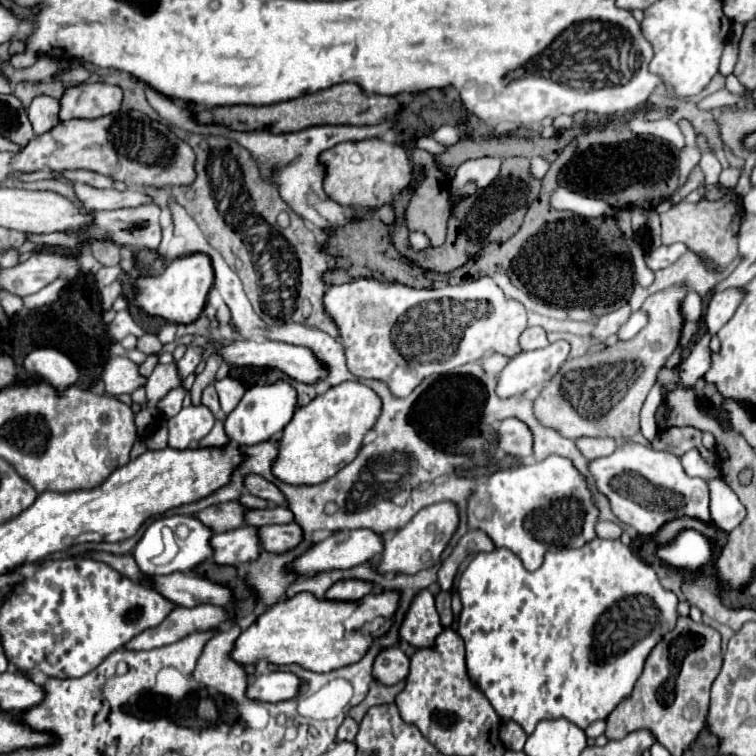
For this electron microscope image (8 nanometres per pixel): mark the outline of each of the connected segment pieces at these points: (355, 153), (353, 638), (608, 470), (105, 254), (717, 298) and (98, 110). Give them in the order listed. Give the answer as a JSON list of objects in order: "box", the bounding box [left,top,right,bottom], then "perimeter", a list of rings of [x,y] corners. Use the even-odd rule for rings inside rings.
[{"box":[319,139,411,207],"perimeter":[[[383,139],[345,141],[319,155],[325,167],[323,189],[329,199],[343,207],[383,207],[411,183],[411,163],[401,145],[385,143]]]},{"box":[229,591,395,671],"perimeter":[[[395,591],[369,593],[359,603],[327,603],[311,593],[269,605],[247,629],[239,633],[229,657],[239,665],[255,667],[259,661],[271,665],[301,665],[309,671],[333,671],[347,663],[357,663],[371,641],[389,631],[395,609]]]},{"box":[587,441,709,535],"perimeter":[[[629,441],[619,445],[611,455],[589,461],[587,469],[597,491],[609,499],[613,515],[637,529],[641,535],[653,535],[663,523],[683,515],[709,521],[707,481],[689,477],[683,471],[679,457],[673,453]]]},{"box":[91,243,121,265],"perimeter":[[[91,243],[91,253],[101,265],[117,265],[121,255],[113,243]]]},{"box":[705,289,743,335],"perimeter":[[[727,289],[721,293],[713,293],[705,311],[705,325],[713,335],[733,317],[733,311],[739,307],[741,299],[743,299],[741,289]]]},{"box":[61,83,123,121],"perimeter":[[[85,83],[69,87],[61,97],[61,121],[69,119],[97,119],[121,109],[123,91],[115,85]]]}]

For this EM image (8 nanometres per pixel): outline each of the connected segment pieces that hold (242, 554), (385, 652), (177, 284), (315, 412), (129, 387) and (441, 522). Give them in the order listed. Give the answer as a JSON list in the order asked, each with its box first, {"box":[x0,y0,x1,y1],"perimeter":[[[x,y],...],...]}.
[{"box":[209,525,261,567],"perimeter":[[[247,525],[235,531],[211,535],[209,545],[213,549],[213,561],[219,565],[231,565],[231,567],[239,567],[239,565],[245,565],[247,561],[255,561],[261,553],[257,529]]]},{"box":[373,647,409,685],"perimeter":[[[399,647],[381,649],[373,663],[373,677],[383,685],[395,685],[407,677],[409,657]]]},{"box":[135,253,211,323],"perimeter":[[[196,253],[179,257],[159,277],[141,277],[137,281],[135,305],[139,305],[145,313],[163,317],[171,323],[193,323],[203,313],[211,285],[211,259],[207,259],[207,255]]]},{"box":[271,381,381,485],"perimeter":[[[345,381],[327,389],[309,405],[295,411],[279,439],[279,453],[271,463],[271,473],[287,485],[317,485],[327,481],[355,459],[365,433],[379,417],[379,407],[381,399],[375,391],[359,381]]]},{"box":[101,357,145,395],"perimeter":[[[109,357],[105,361],[101,379],[109,395],[133,393],[137,387],[145,385],[145,377],[139,375],[139,367],[127,357]]]},{"box":[375,503,459,573],"perimeter":[[[435,503],[425,509],[421,509],[403,529],[391,533],[383,541],[381,557],[375,565],[377,573],[419,573],[423,569],[429,569],[437,563],[441,551],[449,543],[451,535],[455,533],[459,525],[457,507],[453,503]]]}]

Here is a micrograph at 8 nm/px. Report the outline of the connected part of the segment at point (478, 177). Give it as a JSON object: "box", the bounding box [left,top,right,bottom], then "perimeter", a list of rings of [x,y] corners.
{"box":[451,157,501,189],"perimeter":[[[483,157],[483,159],[467,161],[457,169],[455,179],[451,181],[451,187],[461,189],[467,181],[475,181],[479,189],[485,189],[499,175],[499,167],[501,167],[501,159],[497,157]]]}

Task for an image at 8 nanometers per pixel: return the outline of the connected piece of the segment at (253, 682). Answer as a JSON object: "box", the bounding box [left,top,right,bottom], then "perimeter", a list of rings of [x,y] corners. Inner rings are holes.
{"box":[247,671,301,703],"perimeter":[[[269,671],[251,675],[247,683],[247,697],[261,703],[279,703],[297,697],[301,681],[289,671]]]}

